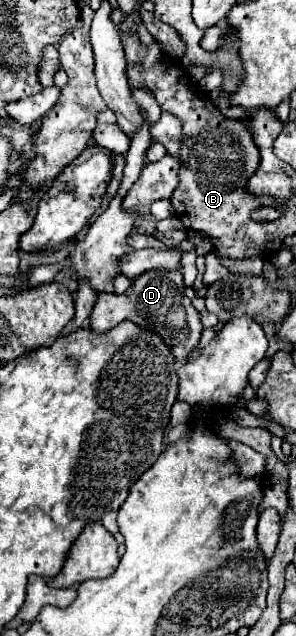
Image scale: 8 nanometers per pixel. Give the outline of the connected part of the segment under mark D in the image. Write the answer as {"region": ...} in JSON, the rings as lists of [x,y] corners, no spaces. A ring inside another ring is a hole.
{"region":[[[146,271],[142,275],[138,275],[136,279],[132,279],[132,285],[126,293],[122,295],[114,295],[114,293],[100,293],[96,297],[96,305],[90,313],[90,327],[98,333],[104,333],[112,327],[116,327],[120,321],[130,319],[136,321],[138,325],[144,325],[156,333],[160,333],[160,337],[164,337],[164,341],[168,341],[168,345],[172,345],[172,353],[176,357],[176,361],[186,361],[190,351],[198,345],[200,333],[202,333],[202,323],[200,323],[200,313],[194,309],[192,301],[186,297],[186,285],[184,285],[184,277],[182,271]]]}

